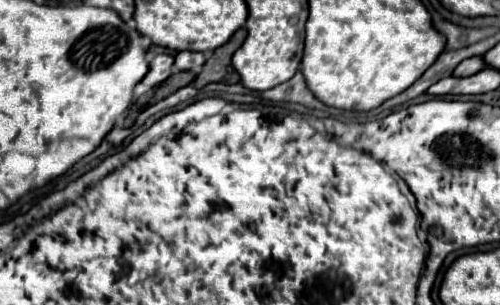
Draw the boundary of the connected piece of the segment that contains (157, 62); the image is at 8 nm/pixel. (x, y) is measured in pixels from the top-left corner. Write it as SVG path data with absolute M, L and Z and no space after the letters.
M159 54L151 60L151 68L147 72L147 76L143 78L143 84L153 88L153 86L159 86L161 82L165 82L171 74L173 74L173 56L169 54Z

